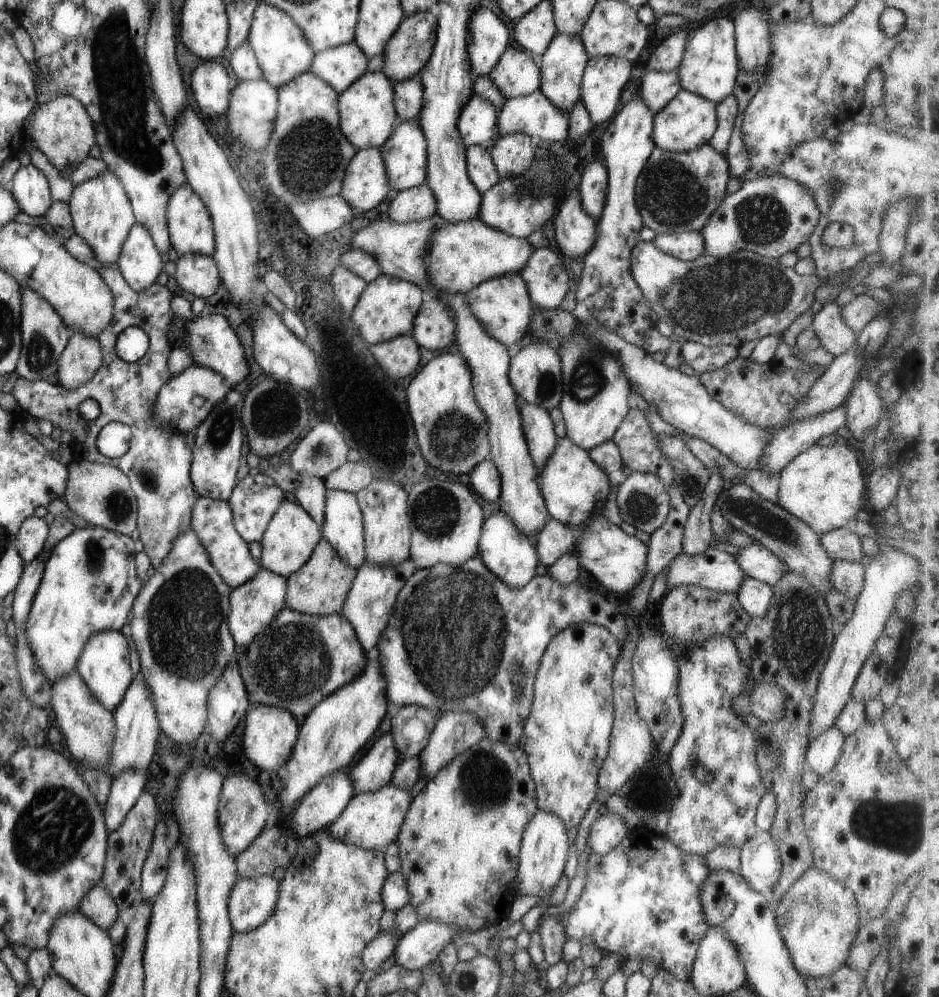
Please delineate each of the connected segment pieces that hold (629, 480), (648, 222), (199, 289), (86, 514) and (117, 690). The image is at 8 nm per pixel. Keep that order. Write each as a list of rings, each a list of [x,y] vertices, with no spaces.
[[[632,471],[616,490],[621,520],[651,534],[663,524],[669,505],[664,484],[652,474]]]
[[[708,143],[682,153],[664,151],[659,147],[653,147],[644,162],[644,167],[637,175],[634,188],[635,204],[642,218],[642,226],[650,228],[655,234],[700,231],[715,208],[725,198],[726,184],[729,178],[725,154],[715,152]]]
[[[186,253],[175,262],[172,286],[192,298],[209,298],[220,285],[220,274],[210,256]]]
[[[71,460],[67,465],[63,501],[80,519],[103,527],[118,535],[127,535],[136,527],[136,496],[132,491],[128,476],[118,468],[103,463],[85,460]]]
[[[99,631],[88,638],[76,662],[75,669],[81,680],[97,702],[110,713],[119,706],[133,677],[129,667],[129,651],[127,640],[119,631]]]

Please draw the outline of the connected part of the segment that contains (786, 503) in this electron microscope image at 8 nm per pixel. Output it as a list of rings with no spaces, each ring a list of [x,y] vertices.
[[[843,442],[829,447],[813,443],[778,472],[777,504],[816,533],[849,527],[863,504],[866,489],[863,476],[855,452]]]

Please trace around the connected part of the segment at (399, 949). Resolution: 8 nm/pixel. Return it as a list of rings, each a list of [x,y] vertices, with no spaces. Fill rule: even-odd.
[[[419,921],[404,932],[392,952],[394,962],[404,969],[420,970],[436,962],[436,956],[461,931],[441,921]]]

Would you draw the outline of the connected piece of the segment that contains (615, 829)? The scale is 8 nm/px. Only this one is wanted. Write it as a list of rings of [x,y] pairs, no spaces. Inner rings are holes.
[[[608,812],[595,818],[589,828],[586,843],[591,853],[601,856],[613,850],[628,831],[629,828],[620,816]]]

